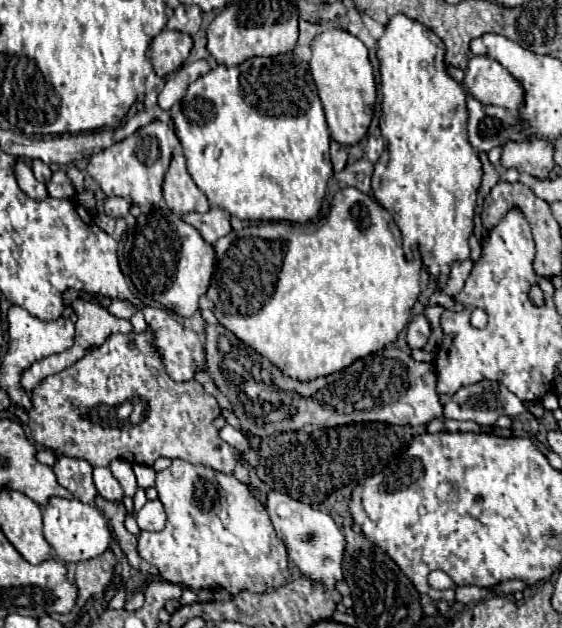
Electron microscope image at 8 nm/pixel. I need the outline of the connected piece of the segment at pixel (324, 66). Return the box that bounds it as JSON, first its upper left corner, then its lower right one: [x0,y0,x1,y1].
[310,29,376,145]

